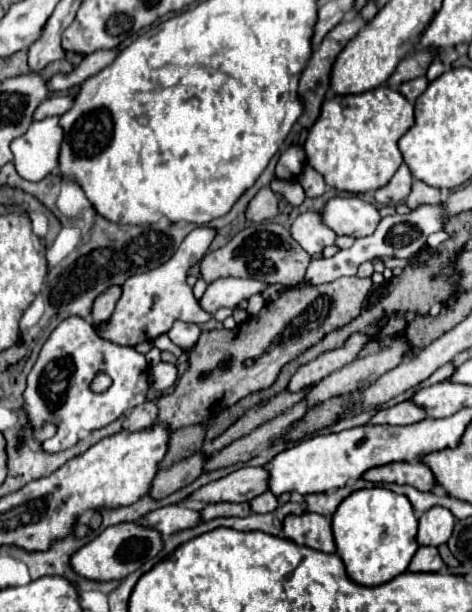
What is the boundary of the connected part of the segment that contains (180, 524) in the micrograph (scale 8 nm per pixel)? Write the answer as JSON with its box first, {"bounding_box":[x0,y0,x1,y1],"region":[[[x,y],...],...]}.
{"bounding_box":[140,505,202,537],"region":[[[168,505],[168,507],[148,513],[146,519],[142,519],[140,523],[144,523],[144,521],[148,527],[158,529],[164,537],[170,537],[174,533],[200,525],[202,517],[200,517],[200,511],[188,509],[184,505]]]}

